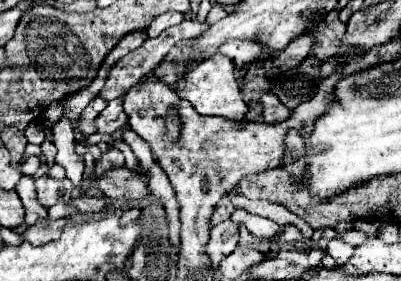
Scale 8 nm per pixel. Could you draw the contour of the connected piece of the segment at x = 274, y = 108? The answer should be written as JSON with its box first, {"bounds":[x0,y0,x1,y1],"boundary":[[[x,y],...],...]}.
{"bounds":[262,94,290,124],"boundary":[[[266,94],[262,96],[262,116],[264,116],[264,122],[266,124],[276,124],[276,122],[284,122],[290,118],[290,110],[274,96],[274,94]]]}

